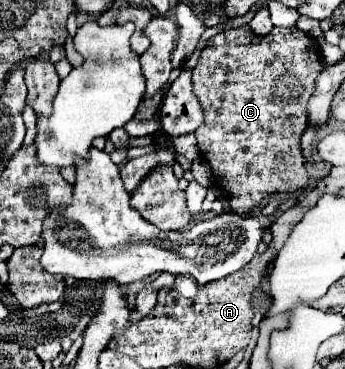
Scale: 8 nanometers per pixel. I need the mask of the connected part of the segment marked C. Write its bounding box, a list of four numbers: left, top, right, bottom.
[193,24,323,214]

